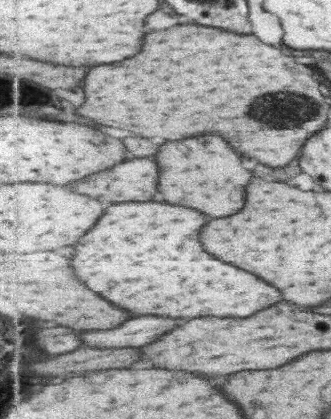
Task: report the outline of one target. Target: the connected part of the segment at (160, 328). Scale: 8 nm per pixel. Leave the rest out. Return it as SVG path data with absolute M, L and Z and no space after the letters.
M140 316L134 320L128 320L116 330L100 330L100 332L86 332L82 334L82 340L86 346L92 348L140 348L146 346L166 332L174 330L176 326L184 324L182 318L162 318L162 316Z

